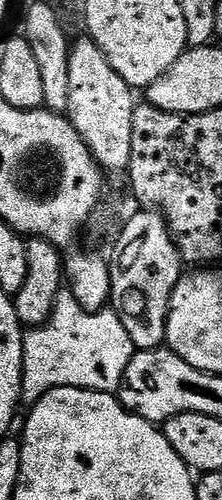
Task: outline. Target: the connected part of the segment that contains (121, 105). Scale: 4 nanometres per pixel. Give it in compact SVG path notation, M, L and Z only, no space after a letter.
M88 37L72 40L69 48L67 78L71 85L71 101L69 102L67 118L79 133L79 137L83 137L87 149L93 154L93 160L100 165L102 172L128 172L131 161L131 133L133 132L131 117L135 106L134 88L129 87L127 81L123 81L123 77L119 77L119 73L115 73L115 69L111 69L107 57L103 57L103 49L99 49L99 45L95 45L95 41Z

